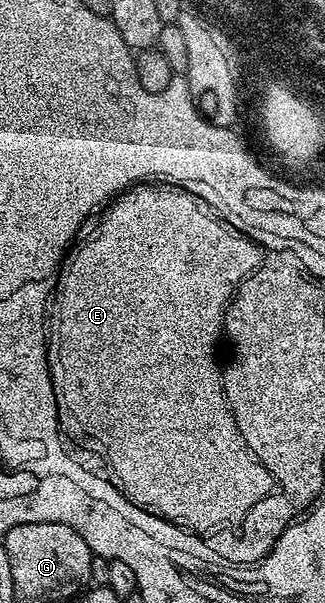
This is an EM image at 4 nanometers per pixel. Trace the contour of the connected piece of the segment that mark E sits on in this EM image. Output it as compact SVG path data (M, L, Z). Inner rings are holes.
M166 181L139 182L121 192L89 226L78 232L63 258L62 266L58 268L58 282L52 296L52 314L48 319L46 360L50 366L56 405L60 408L60 425L66 430L67 436L71 440L83 439L88 446L106 454L106 459L114 470L113 478L128 501L132 501L132 505L140 505L140 509L148 509L151 513L164 517L172 525L186 522L189 528L206 534L207 528L216 521L220 523L230 518L244 518L250 505L256 505L258 496L266 498L269 495L270 479L253 462L250 453L241 447L238 432L235 431L230 415L227 415L222 399L222 394L226 392L222 384L223 368L220 363L218 367L218 355L214 352L218 347L218 338L221 340L224 335L226 308L238 286L262 264L264 251L249 239L251 236L241 226L235 225L229 218L221 219L210 208L209 198L201 199L190 191L193 190L182 185L171 185Z

